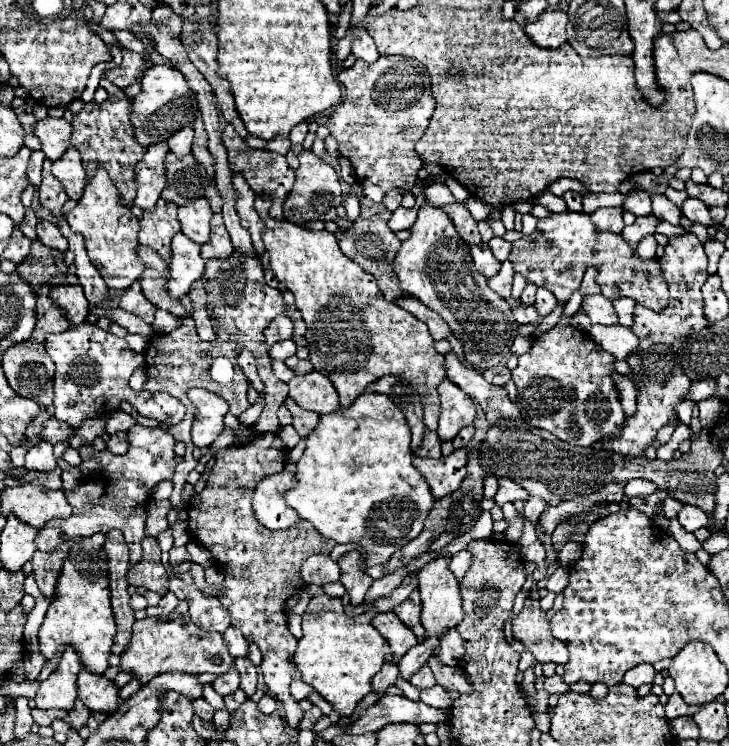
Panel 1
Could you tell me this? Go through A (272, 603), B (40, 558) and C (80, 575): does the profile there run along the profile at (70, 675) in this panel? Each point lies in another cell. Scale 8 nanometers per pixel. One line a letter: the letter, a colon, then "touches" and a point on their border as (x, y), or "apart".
A: apart
B: apart
C: touches (76, 653)

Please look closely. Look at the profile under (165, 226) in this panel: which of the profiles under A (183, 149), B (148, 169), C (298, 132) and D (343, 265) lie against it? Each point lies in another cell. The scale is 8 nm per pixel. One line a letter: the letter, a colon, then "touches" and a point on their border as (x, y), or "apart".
A: apart
B: touches (153, 207)
C: apart
D: apart

